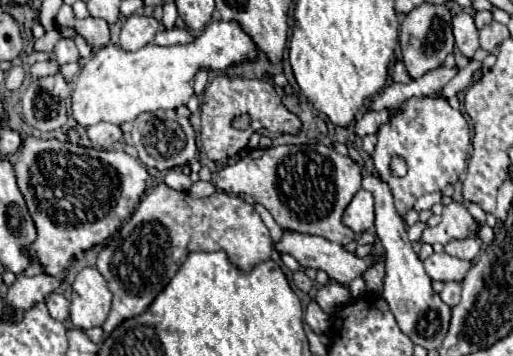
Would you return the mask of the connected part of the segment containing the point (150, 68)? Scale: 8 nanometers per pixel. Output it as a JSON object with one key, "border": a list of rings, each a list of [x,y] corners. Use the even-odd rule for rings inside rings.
{"border":[[[213,21],[191,45],[145,45],[143,49],[129,53],[109,43],[93,51],[91,59],[83,65],[71,97],[71,115],[79,125],[91,127],[97,121],[121,125],[125,121],[135,121],[137,115],[145,111],[177,109],[191,99],[193,77],[201,67],[225,72],[229,65],[253,59],[255,55],[255,43],[235,21]]]}

